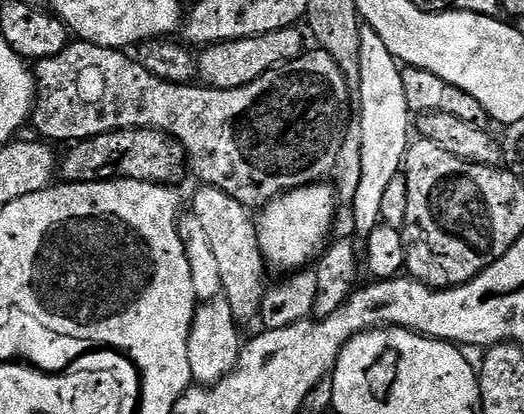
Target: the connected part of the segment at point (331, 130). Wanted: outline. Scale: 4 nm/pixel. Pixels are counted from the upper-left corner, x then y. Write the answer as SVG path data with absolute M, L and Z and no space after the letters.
M77 39L69 42L62 50L62 54L54 54L45 60L35 61L34 64L34 87L36 98L32 105L32 115L30 117L31 127L36 127L35 135L48 142L56 140L89 140L98 134L107 132L120 132L123 128L156 128L159 132L170 134L184 147L187 163L196 171L199 183L204 186L211 186L230 194L238 202L242 202L249 210L259 210L264 205L269 204L274 198L278 198L283 192L289 192L295 188L304 188L307 184L315 184L323 181L331 173L335 163L339 160L339 147L342 146L343 136L348 119L348 101L350 95L346 86L346 79L343 78L337 62L330 54L321 51L305 51L304 55L294 58L285 64L279 64L276 68L266 70L262 78L254 78L246 86L238 86L234 90L218 90L207 86L193 86L192 84L172 84L169 80L158 78L150 74L150 70L143 68L127 51L118 48L107 48L97 44L87 44L85 40Z

